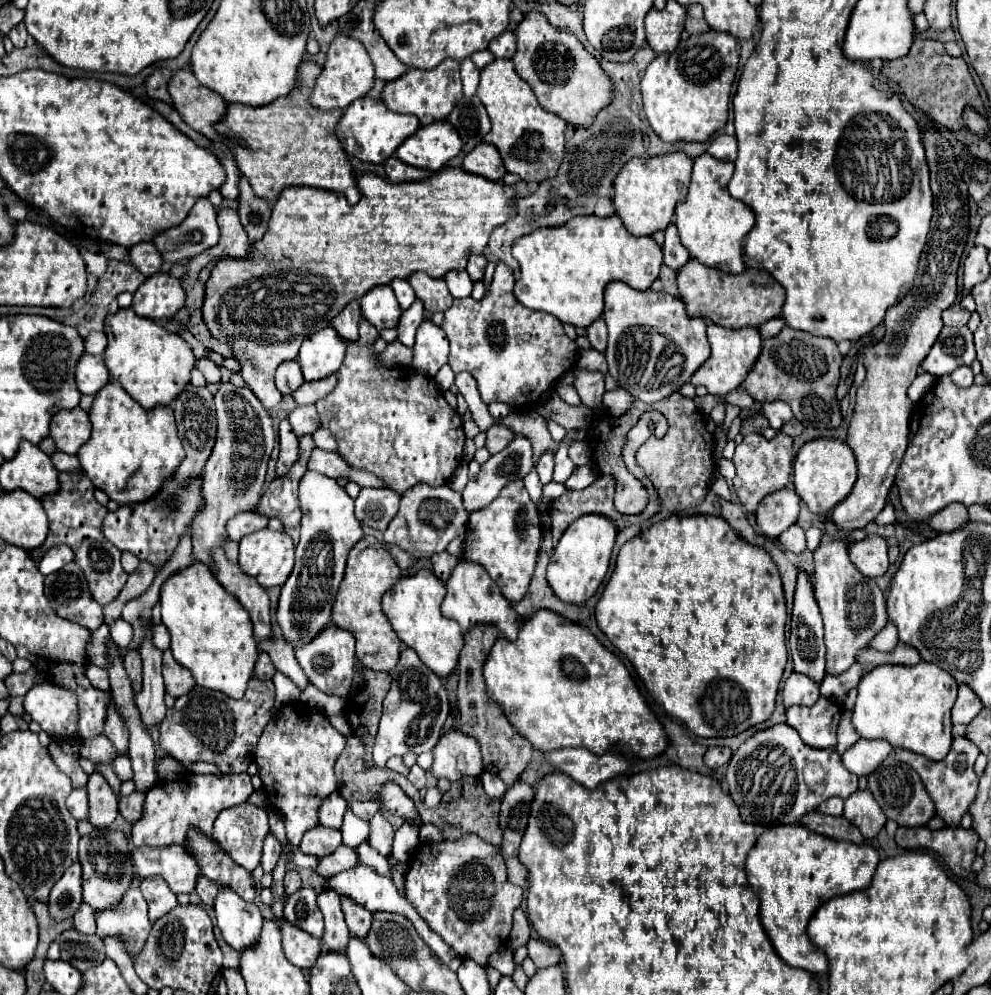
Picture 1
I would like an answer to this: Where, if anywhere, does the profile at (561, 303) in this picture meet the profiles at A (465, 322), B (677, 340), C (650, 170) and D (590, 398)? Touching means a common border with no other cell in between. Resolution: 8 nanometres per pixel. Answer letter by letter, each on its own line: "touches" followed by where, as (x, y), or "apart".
A: touches (533, 308)
B: touches (622, 282)
C: touches (628, 230)
D: apart

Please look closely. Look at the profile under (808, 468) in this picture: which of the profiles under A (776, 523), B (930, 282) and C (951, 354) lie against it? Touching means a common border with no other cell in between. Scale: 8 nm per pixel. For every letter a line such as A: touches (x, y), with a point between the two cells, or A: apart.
A: touches (797, 495)
B: touches (856, 475)
C: apart

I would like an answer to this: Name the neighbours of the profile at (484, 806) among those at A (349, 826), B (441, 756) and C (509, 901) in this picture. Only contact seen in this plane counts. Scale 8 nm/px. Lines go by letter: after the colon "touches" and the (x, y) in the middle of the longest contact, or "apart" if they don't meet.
A: apart
B: touches (465, 776)
C: touches (474, 834)

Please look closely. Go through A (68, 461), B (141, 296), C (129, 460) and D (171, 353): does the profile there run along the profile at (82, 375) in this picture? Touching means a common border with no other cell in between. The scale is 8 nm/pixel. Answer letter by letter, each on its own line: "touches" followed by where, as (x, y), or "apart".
A: apart
B: apart
C: touches (102, 387)
D: touches (105, 365)

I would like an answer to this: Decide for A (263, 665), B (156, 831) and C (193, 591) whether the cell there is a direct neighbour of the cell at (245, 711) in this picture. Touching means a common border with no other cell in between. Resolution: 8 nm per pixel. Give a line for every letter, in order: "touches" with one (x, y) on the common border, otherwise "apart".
A: touches (262, 679)
B: touches (234, 774)
C: touches (224, 692)

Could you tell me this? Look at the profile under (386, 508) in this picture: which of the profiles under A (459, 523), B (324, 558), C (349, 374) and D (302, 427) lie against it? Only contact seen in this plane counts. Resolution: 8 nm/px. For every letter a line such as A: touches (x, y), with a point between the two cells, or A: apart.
A: touches (395, 514)
B: touches (354, 513)
C: touches (393, 490)
D: apart

